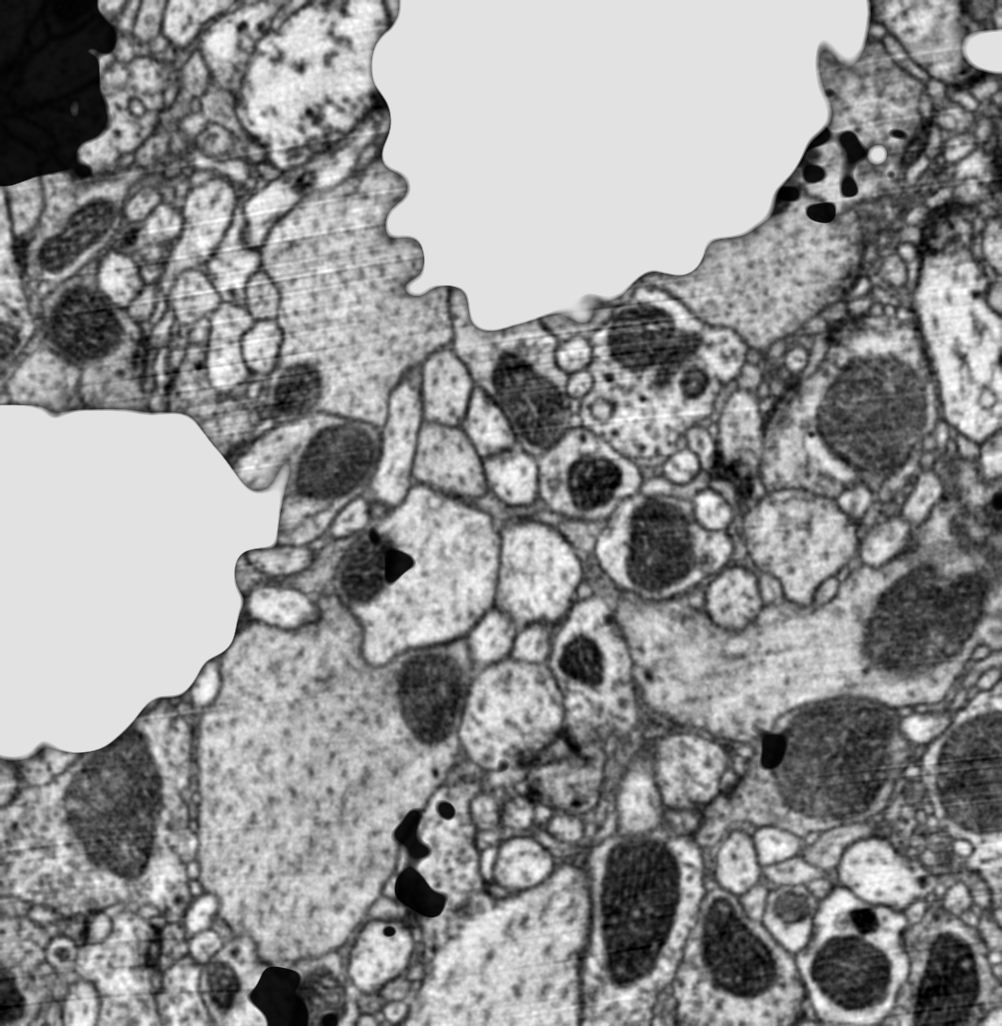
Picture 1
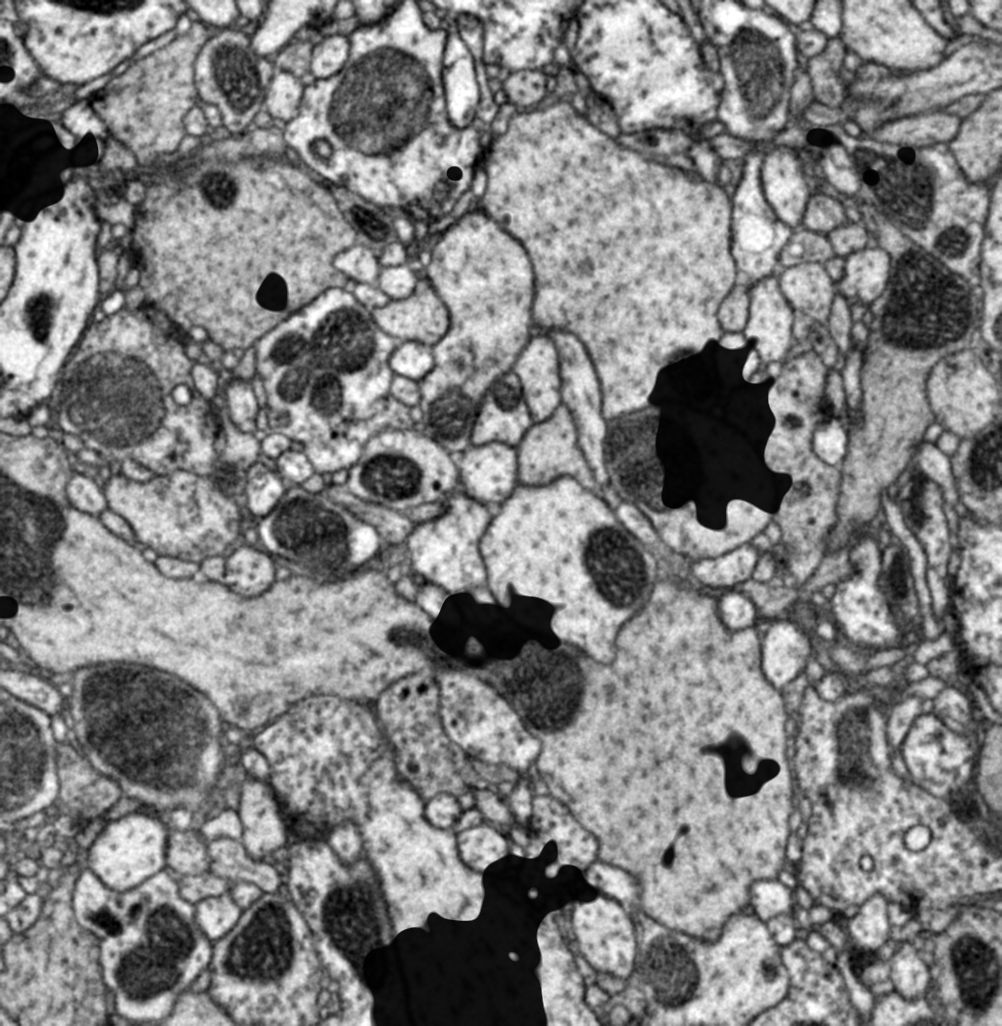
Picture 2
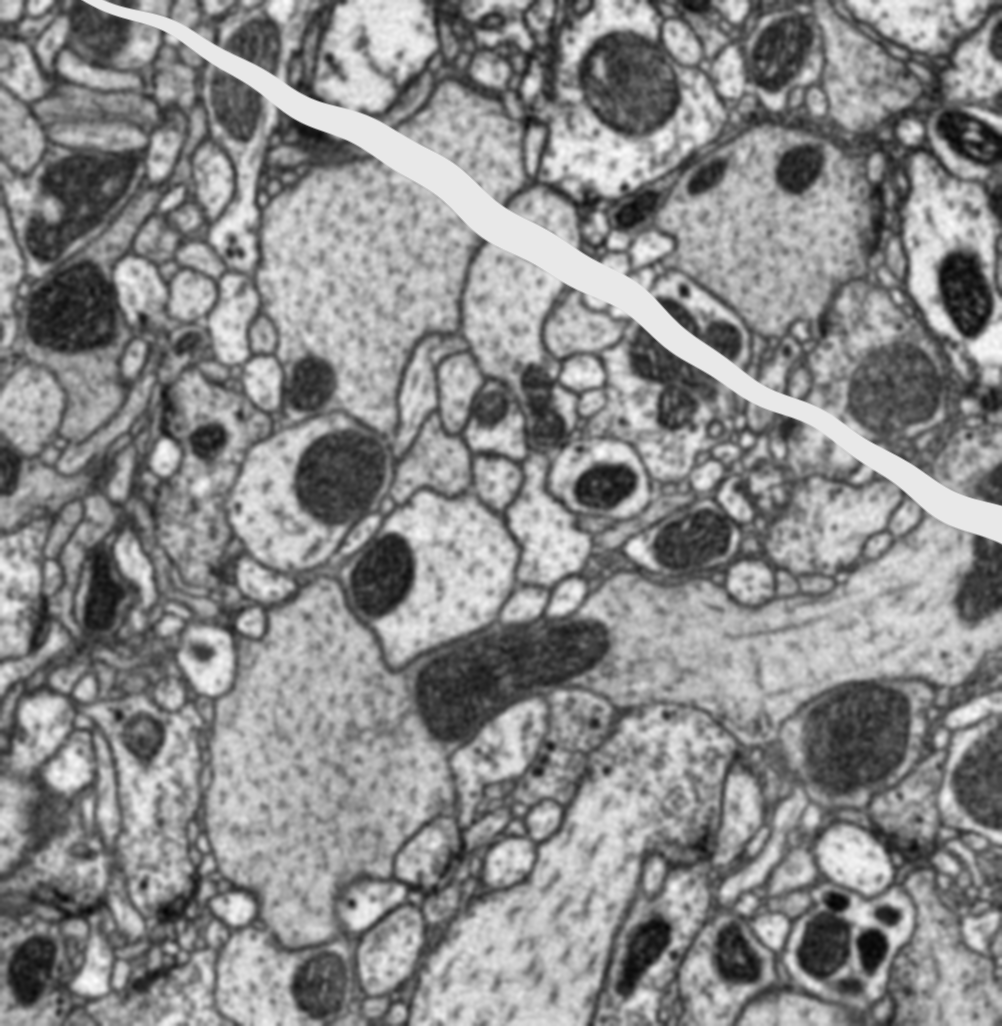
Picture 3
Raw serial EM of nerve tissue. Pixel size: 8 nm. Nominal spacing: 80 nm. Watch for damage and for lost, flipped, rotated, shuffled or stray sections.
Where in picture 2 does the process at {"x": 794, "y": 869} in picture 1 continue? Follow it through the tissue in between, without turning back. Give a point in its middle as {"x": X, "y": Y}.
{"x": 231, "y": 862}

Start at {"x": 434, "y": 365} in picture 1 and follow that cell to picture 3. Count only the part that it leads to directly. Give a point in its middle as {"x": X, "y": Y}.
{"x": 457, "y": 379}

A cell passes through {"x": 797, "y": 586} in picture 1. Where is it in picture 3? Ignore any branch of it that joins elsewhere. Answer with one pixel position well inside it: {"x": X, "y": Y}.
{"x": 824, "y": 529}

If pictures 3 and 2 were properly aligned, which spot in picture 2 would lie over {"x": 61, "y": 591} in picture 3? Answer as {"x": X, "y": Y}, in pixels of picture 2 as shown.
{"x": 933, "y": 580}

